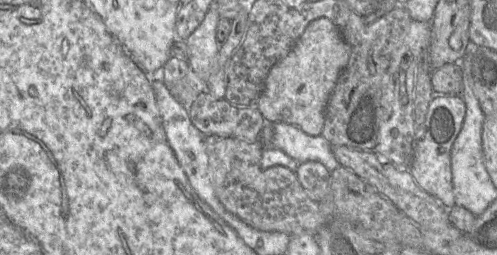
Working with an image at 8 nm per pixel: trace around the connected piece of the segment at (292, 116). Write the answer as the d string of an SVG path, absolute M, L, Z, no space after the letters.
M317 18L311 21L290 52L272 67L266 78L264 89L256 104L265 122L283 122L299 127L310 136L321 135L327 103L350 55L350 46L332 21L328 18Z

